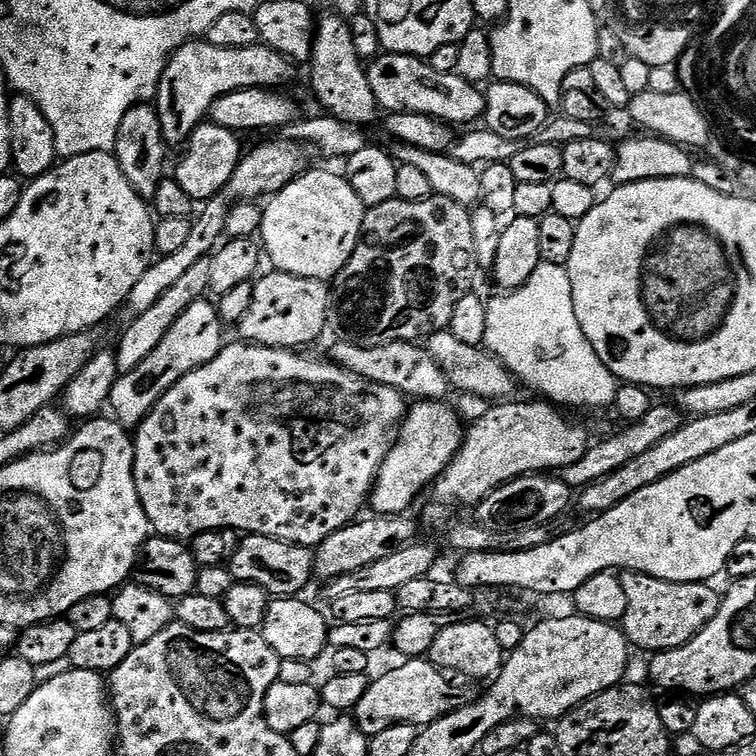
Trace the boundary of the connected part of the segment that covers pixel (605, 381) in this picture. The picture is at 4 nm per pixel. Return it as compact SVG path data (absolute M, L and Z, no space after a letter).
M541 262L521 288L514 288L500 295L504 296L496 296L487 301L486 338L483 347L497 360L501 360L506 370L523 387L525 384L526 387L541 392L541 397L557 406L570 404L574 408L611 409L615 405L618 387L616 375L609 370L606 362L602 362L602 358L598 358L594 346L590 346L586 334L582 334L582 326L578 326L578 314L574 314L574 294L565 265Z

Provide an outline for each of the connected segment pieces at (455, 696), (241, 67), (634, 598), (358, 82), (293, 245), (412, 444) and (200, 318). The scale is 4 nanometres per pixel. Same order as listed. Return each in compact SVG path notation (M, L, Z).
M410 658L406 666L369 683L362 702L354 709L354 719L362 734L370 738L390 730L395 724L433 724L440 716L450 714L466 703L466 696L460 688L451 684L449 673L441 670L428 658Z
M204 38L189 40L169 58L160 84L156 87L154 107L160 119L165 145L177 144L177 146L180 146L190 139L192 131L198 125L205 123L206 117L211 113L212 103L218 98L243 88L267 88L272 90L277 86L284 86L280 84L286 83L291 78L292 68L293 65L285 56L261 43L254 46L242 46L241 48L223 48L208 43L207 39Z
M621 571L619 577L622 582L622 590L626 590L626 614L622 621L624 637L628 639L628 643L633 649L641 648L642 651L648 652L647 654L665 652L690 642L690 638L697 636L720 609L721 593L719 591L716 593L712 589L713 585L708 582L699 584L666 582L662 578L654 578L641 572L625 571Z
M324 10L314 20L312 38L312 88L316 91L316 100L323 111L343 124L359 126L372 124L376 120L378 105L374 90L368 81L368 69L365 61L354 50L354 38L350 34L350 23L335 10Z
M305 171L304 175L292 180L282 191L275 193L267 201L268 205L266 203L263 205L264 217L260 223L258 236L262 241L263 255L267 259L268 256L272 259L271 267L275 271L294 274L298 278L314 278L330 282L340 273L342 266L350 262L360 242L360 231L366 209L358 194L354 194L347 179L339 171L336 172Z
M442 400L415 401L398 429L394 443L380 463L376 482L370 497L370 508L381 516L399 516L409 511L416 495L431 485L443 472L445 466L458 454L464 441L465 425L460 425L460 416L451 408L451 403Z
M201 298L190 302L190 306L186 306L178 314L174 324L166 330L166 336L158 342L158 346L138 366L134 366L134 370L117 375L110 401L110 409L112 408L113 412L111 415L116 423L129 430L141 424L149 410L158 402L158 398L174 382L210 362L220 353L226 343L224 329L226 328L221 321L217 305L211 299Z

